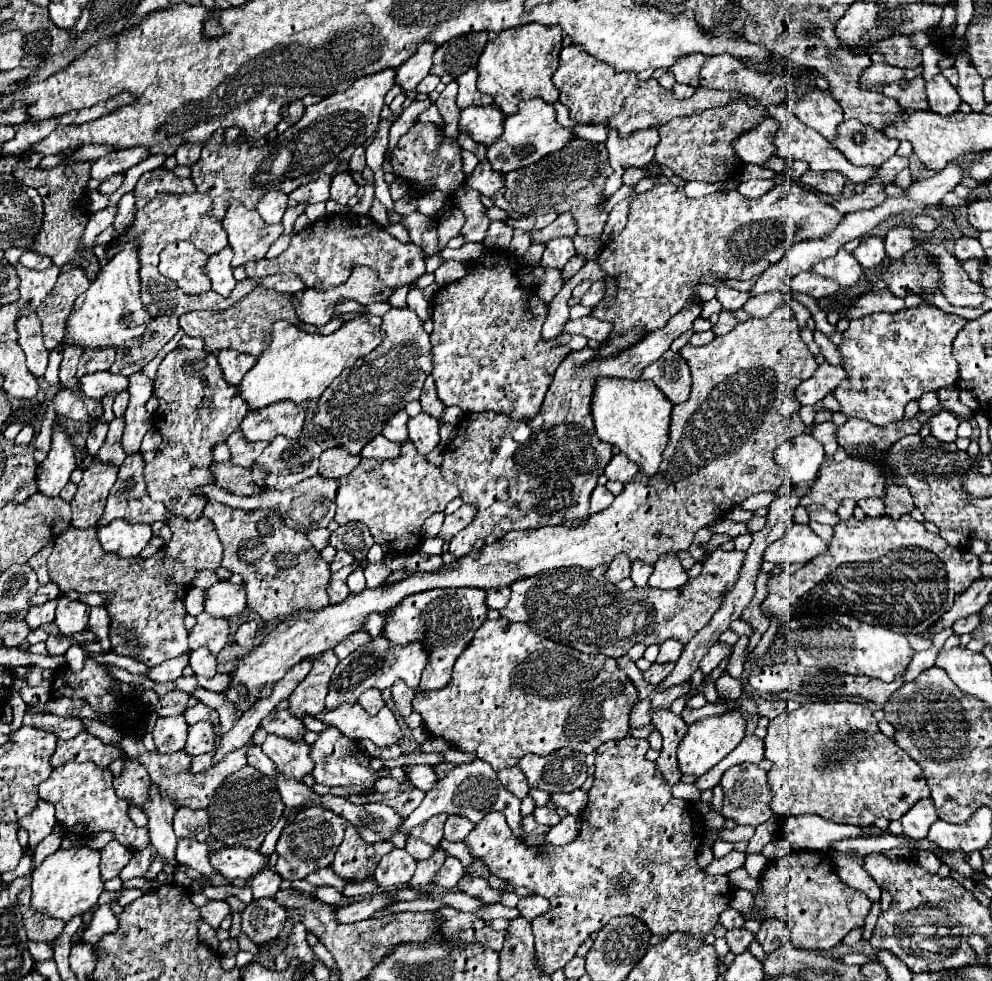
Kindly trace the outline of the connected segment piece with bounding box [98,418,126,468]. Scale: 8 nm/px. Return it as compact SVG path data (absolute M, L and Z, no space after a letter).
M114 418L110 422L110 430L108 430L108 436L106 436L106 442L102 444L102 448L98 450L98 460L106 462L108 466L122 466L126 454L122 450L122 446L118 446L120 442L120 436L122 436L122 430L124 430L124 422L122 418Z

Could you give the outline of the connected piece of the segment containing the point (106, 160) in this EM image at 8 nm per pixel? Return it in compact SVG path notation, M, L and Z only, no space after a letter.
M142 146L130 148L130 150L118 150L118 152L110 152L98 160L92 162L90 168L90 178L108 178L112 174L124 174L128 168L136 166L138 162L146 160L148 154L146 150L142 150Z

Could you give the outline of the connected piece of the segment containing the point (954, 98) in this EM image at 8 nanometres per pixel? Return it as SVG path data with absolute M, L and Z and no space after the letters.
M942 74L934 76L928 82L928 102L930 110L940 116L952 116L954 112L958 112L962 104L956 88Z

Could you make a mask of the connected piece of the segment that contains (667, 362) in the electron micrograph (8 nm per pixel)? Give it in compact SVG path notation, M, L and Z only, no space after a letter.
M664 352L644 372L644 380L652 380L672 404L686 402L690 392L690 368L678 352Z

